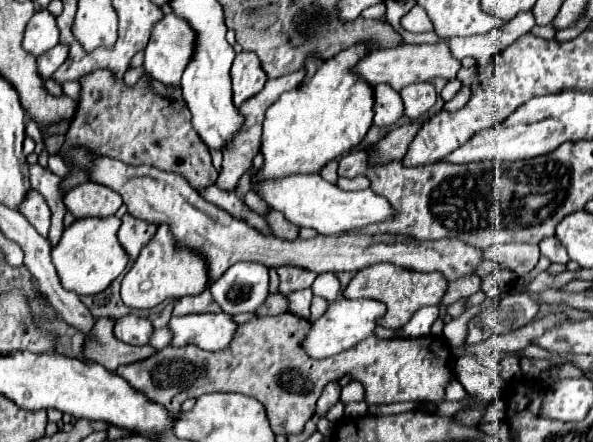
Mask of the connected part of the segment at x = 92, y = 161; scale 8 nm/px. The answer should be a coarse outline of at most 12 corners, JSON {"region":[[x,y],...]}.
{"region":[[72,151],[128,213],[202,253],[210,283],[242,261],[314,273],[390,261],[474,275],[460,239],[266,237],[178,173]]}

